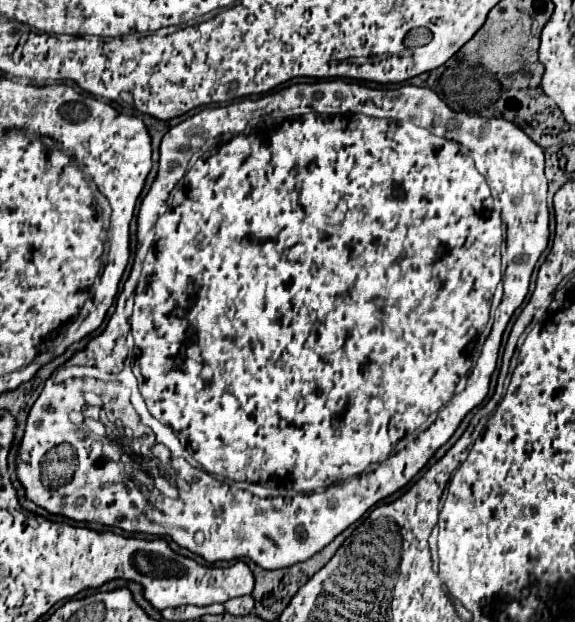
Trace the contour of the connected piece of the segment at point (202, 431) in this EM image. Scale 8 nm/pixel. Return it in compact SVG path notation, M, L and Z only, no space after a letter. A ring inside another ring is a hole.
M330 80L330 82L312 82L312 84L292 84L292 86L288 86L288 88L280 88L280 90L276 90L276 92L268 92L268 94L264 94L264 96L260 96L260 98L258 98L258 100L250 100L250 98L246 98L246 100L238 100L238 102L232 102L232 104L228 104L228 106L220 106L220 108L210 108L210 110L202 110L202 112L198 112L198 114L194 114L194 116L192 116L192 118L188 118L188 120L184 120L184 122L182 122L182 124L178 124L178 126L174 126L174 128L172 128L172 130L170 130L170 132L168 132L168 134L166 134L166 136L164 136L164 138L162 138L162 144L160 144L160 168L158 168L158 178L156 178L156 180L154 180L154 184L152 184L152 188L150 188L150 192L148 192L148 194L146 194L146 196L144 196L144 200L142 200L142 206L140 206L140 218L138 218L138 231L137 231L137 239L138 239L138 242L139 242L139 245L137 245L137 249L136 249L136 252L135 252L135 257L134 257L134 263L133 263L133 265L132 265L132 269L131 269L131 273L130 273L130 275L129 275L129 278L128 278L128 280L127 280L127 281L126 281L126 283L125 283L125 284L124 284L124 288L123 288L123 291L122 291L122 292L121 292L121 293L120 293L120 294L119 294L119 295L118 295L118 297L117 297L117 300L116 300L116 309L115 309L115 312L114 312L114 313L113 313L113 315L112 315L112 318L110 318L110 322L108 322L108 326L106 326L106 330L104 330L104 332L102 332L102 334L100 334L100 336L96 336L96 338L94 338L94 340L90 340L90 344L88 344L88 346L86 346L86 348L85 348L85 349L84 349L84 350L82 350L82 351L78 351L78 352L76 352L76 353L75 353L75 354L74 354L74 355L73 355L73 357L72 357L72 358L74 358L74 359L72 359L72 362L68 362L68 365L67 365L67 364L64 364L64 365L62 365L62 366L60 366L60 367L59 367L59 368L58 368L58 369L57 369L57 370L56 370L56 372L54 372L54 373L53 373L53 375L52 375L52 377L51 377L51 379L52 379L52 380L53 380L53 382L52 382L52 384L50 384L50 382L48 382L48 384L46 384L46 386L44 386L44 390L42 390L42 394L40 394L40 396L38 396L38 400L36 400L36 402L34 402L34 404L32 404L32 410L30 410L30 414L28 414L28 420L26 420L26 430L24 430L24 438L22 438L22 442L20 442L20 446L18 446L18 460L16 460L16 476L18 476L18 480L20 480L20 484L22 484L22 486L24 486L24 490L26 490L26 498L28 498L28 500L32 500L32 502L34 502L34 504L36 504L36 506L40 506L40 508L44 508L44 510L46 510L46 512L50 512L50 514L56 514L56 516L66 516L66 518L70 518L70 520L76 520L76 522L98 522L98 524L102 524L102 526L116 526L116 528L120 528L120 530L124 530L124 532L144 532L144 534L152 534L152 536L164 536L164 538L172 538L172 540L174 540L174 542L176 542L176 544L178 544L178 546L182 546L182 548L186 548L186 550L190 550L190 552L194 552L194 554L198 554L198 556L202 556L202 558L204 558L204 560L206 560L206 562L210 562L210 564L212 564L212 562L218 562L218 560L228 560L228 562L230 562L230 560L234 560L234 558L250 558L250 560L252 560L252 562L256 562L256 564L258 564L258 566L260 566L260 568L264 568L264 570L278 570L278 568L288 568L288 566L292 566L292 564L296 564L296 562L304 562L304 560L308 560L308 558L312 558L312 556L314 556L314 554L318 554L318 552L320 552L320 550L322 550L322 548L324 548L324 546L326 546L326 544L330 544L330 542L332 542L332 538L336 538L336 536L338 536L338 534L340 534L340 532L344 532L344 530L346 530L346 528L348 528L348 526L350 526L350 524L354 524L354 522L356 522L356 520L360 520L360 518L362 518L362 516L364 516L364 512L368 512L368 510L370 510L370 508L372 508L372 506L374 506L374 504L378 504L378 502L382 502L382 500L384 500L384 498L388 498L388 496L392 496L392 494L394 494L394 492L398 492L398 490L402 490L402 488L404 488L404 486L406 486L406 484L408 484L408 482L410 482L410 480L412 480L412 478L414 478L414 476L416 476L416 474L418 474L418 472L420 472L420 470L422 470L422 468L424 468L424 466L426 466L426 464L428 464L428 460L430 460L430 458L432 458L432 456L434 456L434 452L436 452L436 450L438 450L438 448L440 448L440 446L442 446L442 444L444 444L444 442L448 442L448 440L450 440L450 436L452 436L452 434L454 434L454 432L456 432L456 428L458 428L458 426L460 426L460 422L462 422L462 420L464 420L464 416L466 416L466 414L468 414L468 412L470 412L470 410L474 410L474 408L476 408L476 406L480 406L480 404L482 404L482 400L484 400L484 398L486 398L486 394L488 394L488 386L490 386L490 376L492 376L492 372L494 372L494 368L496 368L496 362L498 362L498 352L500 352L500 344L502 344L502 334L504 334L504 330L506 330L506 326L508 326L508 322L510 322L510 318L512 318L512 314L514 314L514 310L516 310L516 308L518 308L518 306L520 306L520 304L522 304L522 302L524 302L524 298L526 298L526 294L528 294L528 286L530 286L530 276L532 276L532 270L534 270L534 266L536 266L536 262L538 262L538 258L540 258L540 254L542 254L542 252L544 252L544 250L546 250L546 246L548 246L548 238L550 238L550 228L548 228L548 224L550 224L550 214L548 214L548 204L546 204L546 176L544 176L544 150L542 150L542 148L540 148L540 146L538 146L538 144L536 144L536 142L532 142L532 140L530 140L530 138L528 138L528 136L526 136L526 134L524 134L524 132L522 132L522 130L520 130L520 128L518 128L518 126L514 126L514 122L508 122L508 120L504 120L504 118L490 118L490 120L488 120L488 118L480 118L480 116L470 116L470 114L466 114L466 112L454 112L454 110L450 110L450 108L448 108L448 106L446 106L446 104L444 104L444 102L442 102L442 100L440 100L440 98L438 98L438 94L436 94L436 92L434 92L434 90L430 90L430 88L422 88L422 86L412 86L412 84L404 84L404 86L400 86L400 88L396 88L396 90L374 90L374 88L368 88L368 86L362 86L362 84L358 84L358 82L344 82L344 80ZM206 142L210 142L210 144L212 144L212 150L208 150L208 154L204 154L204 151L199 151L199 152L197 152L197 153L195 153L195 154L194 154L194 152L196 152L196 150L200 150L200 148L202 148L202 146L204 146L204 144L206 144ZM492 194L494 194L494 196L498 196L498 200L500 200L500 206L502 206L502 216L501 216L501 219L502 219L502 218L504 218L504 221L503 221L503 219L502 219L502 220L500 220L500 212L498 212L498 210L496 210L496 208L494 208L494 198L492 198ZM506 228L508 228L508 255L507 255L507 244L506 244L506 249L505 249L505 251L504 251L504 248L502 248L502 244L503 244L503 242L504 242L504 241L505 241L505 242L506 242ZM502 270L503 270L503 272L504 272L504 296L502 296L502 302L500 302L500 306L498 306L498 308L496 308L496 316L494 316L494 323L493 323L493 327L492 327L492 332L490 332L490 336L488 336L488 338L486 338L486 344L484 344L484 348L482 348L482 354L480 354L480 356L479 356L479 357L478 357L478 359L477 359L477 361L476 361L476 363L475 363L475 365L474 365L474 367L473 367L473 368L472 368L472 348L474 348L474 344L476 344L476 340L478 340L478 336L480 336L480 334L482 334L482 330L484 330L484 326L486 326L486 324L488 324L488 320L490 320L490 306L492 306L492 296L494 296L494 290L496 290L496 286L498 286L498 282L500 282L500 280L502 280ZM118 376L121 376L121 378L122 378L122 383L124 383L124 384L127 384L127 385L129 385L129 380L130 380L130 385L133 385L133 386L132 386L132 389L131 389L131 403L132 403L132 404L131 404L131 403L130 403L130 393L129 393L129 392L128 392L128 391L126 391L126 390L125 390L125 388L123 388L123 387L122 387L122 386L121 386L121 385L120 385L120 384L116 384L116 383L114 383L114 382L109 382L109 381L115 381L115 380L116 380L116 379L118 379ZM86 390L90 390L90 391L92 391L92 392L94 392L94 393L96 393L96 394L97 394L97 395L98 395L98 396L100 396L100 397L101 397L101 399L102 399L102 401L103 401L103 403L104 403L104 406L105 406L105 408L106 408L106 410L107 410L107 411L108 411L108 412L112 412L112 413L113 413L113 417L118 417L118 418L119 418L119 419L120 419L120 420L122 420L122 422L118 422L118 424L116 424L116 428L114 428L114 430L112 430L112 436L109 436L109 434L107 434L107 436L98 436L98 434L88 434L88 430L84 430L84 426L72 426L72 422L70 422L70 418L68 418L68 414L70 414L70 410L82 410L82 408L84 408L84 391L86 391ZM432 414L436 414L436 420L434 420L434 422L432 422L432 424L430 424L430 426L428 426L428 428L426 428L426 430L422 430L422 432L418 432L418 428L420 428L420 426L422 426L422 424L424 424L424 422L426 422L426 420L428 420L428 418L430 418L430 416L432 416ZM160 424L162 424L162 426L165 426L165 425L164 425L164 424L166 424L166 428L172 428L172 430L174 430L174 432L176 432L176 436L178 436L178 440L180 440L180 444L182 444L182 446L184 446L184 450L186 450L186 452L188 452L188 454L190 454L190 456L192 456L192 460L187 460L187 461L189 461L189 462L190 462L190 463L191 463L191 464L192 464L192 465L194 465L194 467L198 467L198 466L199 466L199 464L200 464L200 466L202 466L202 468L204 468L204 470L200 470L200 468L192 468L192 466L190 466L190 464L188 464L188 462L186 462L186 458L184 458L184 459L185 459L185 460L182 460L182 458L180 458L180 462L164 462L164 466L156 466L156 474L152 474L152 466L144 466L144 462L136 462L136 458L144 458L144 454L148 454L148 458L152 458L152 452L154 452L154 454L156 454L156 452L158 452L158 456L160 456L160 452L162 452L162 456L164 456L164 452L166 452L166 456L168 456L168 458L172 458L172 456L170 456L170 454L168 454L168 448L166 448L166 446L164 446L164 442L158 442L158 436L156 436L156 428L158 428L158 426L160 426ZM46 456L48 456L48 470L44 470L44 462L42 462L42 460L44 460L44 458L46 458ZM252 484L262 484L262 486L266 486L266 488L276 488L276 490L282 490L282 492L284 492L284 490L290 490L290 492L292 492L292 490L294 490L294 492L296 492L296 490L302 490L302 492L298 492L298 494L296 494L296 496L292 496L292 498L284 498L284 496L274 496L274 498L260 498L260 496L256 496L256 494L254 494L254 492L252 492Z

